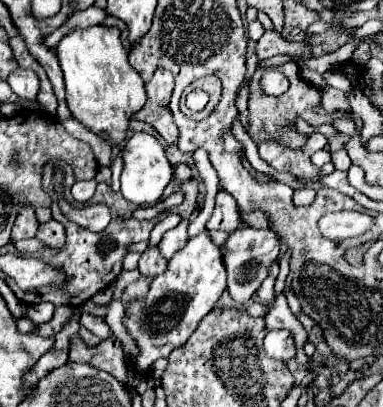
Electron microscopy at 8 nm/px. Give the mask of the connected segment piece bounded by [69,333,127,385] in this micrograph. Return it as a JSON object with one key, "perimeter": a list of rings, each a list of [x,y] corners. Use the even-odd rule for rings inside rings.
{"perimeter":[[[109,335],[103,339],[97,347],[89,347],[81,337],[71,337],[71,351],[69,351],[71,363],[89,363],[101,371],[107,371],[113,375],[119,383],[127,383],[127,365],[125,365],[125,353],[123,345],[117,335]]]}

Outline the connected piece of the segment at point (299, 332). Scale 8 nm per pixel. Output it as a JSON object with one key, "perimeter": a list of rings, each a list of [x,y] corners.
{"perimeter":[[[280,293],[276,297],[272,309],[264,319],[267,329],[288,329],[294,337],[297,349],[302,348],[308,340],[307,332],[298,319],[292,314],[286,296],[283,293]]]}

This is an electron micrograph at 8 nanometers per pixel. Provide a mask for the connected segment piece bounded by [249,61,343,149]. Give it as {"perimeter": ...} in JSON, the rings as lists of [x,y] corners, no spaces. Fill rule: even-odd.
{"perimeter":[[[293,61],[289,63],[283,63],[283,65],[277,65],[275,67],[277,71],[285,73],[289,79],[291,79],[291,87],[281,95],[281,97],[267,97],[265,93],[261,93],[261,87],[259,87],[259,79],[263,77],[265,69],[257,69],[251,77],[251,83],[249,83],[249,119],[251,119],[251,127],[249,127],[249,135],[253,137],[255,143],[261,143],[265,139],[279,139],[285,146],[292,149],[298,149],[303,147],[306,142],[307,135],[300,134],[295,131],[295,117],[301,115],[303,119],[307,119],[311,125],[323,125],[323,123],[331,123],[339,117],[343,117],[343,113],[333,113],[333,115],[321,115],[319,113],[319,103],[321,103],[321,95],[319,95],[319,89],[305,83],[299,73],[297,73],[297,65]],[[285,119],[289,121],[289,129],[283,129],[285,125]]]}

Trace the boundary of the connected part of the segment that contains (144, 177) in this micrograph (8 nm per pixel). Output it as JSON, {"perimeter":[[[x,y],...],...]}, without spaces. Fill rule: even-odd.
{"perimeter":[[[135,133],[123,147],[123,157],[125,157],[125,169],[121,175],[121,193],[127,201],[135,203],[135,205],[155,205],[161,195],[163,189],[167,187],[169,179],[173,177],[173,167],[165,157],[165,151],[161,147],[161,143],[149,135],[149,133]]]}

